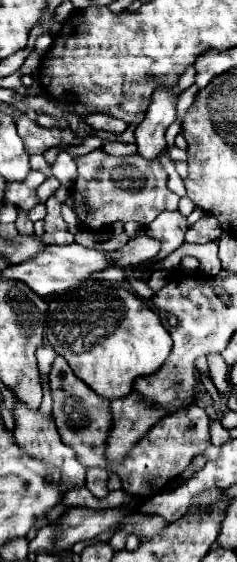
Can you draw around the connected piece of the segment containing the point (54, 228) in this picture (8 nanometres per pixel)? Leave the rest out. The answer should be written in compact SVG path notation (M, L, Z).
M50 196L48 202L46 202L46 208L48 208L48 214L44 218L44 236L42 240L46 244L70 244L74 242L74 236L68 232L66 228L66 222L60 214L60 202L56 196Z

